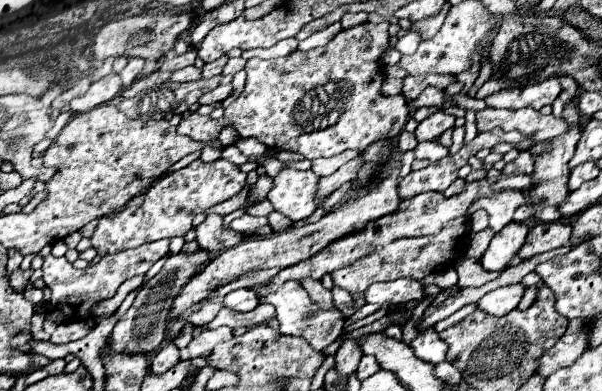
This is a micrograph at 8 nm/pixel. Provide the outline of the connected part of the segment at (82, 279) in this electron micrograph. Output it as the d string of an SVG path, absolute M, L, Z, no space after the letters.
M158 240L158 242L150 242L150 244L142 244L134 250L124 250L118 254L110 254L100 258L100 262L88 266L86 270L76 270L66 258L56 258L52 254L48 254L44 258L42 264L42 280L46 282L46 286L52 290L52 298L48 302L48 310L58 310L64 316L64 322L86 322L92 320L92 308L106 300L112 298L118 290L118 286L136 276L136 274L146 274L154 262L158 262L166 252L168 252L168 244L166 240Z

